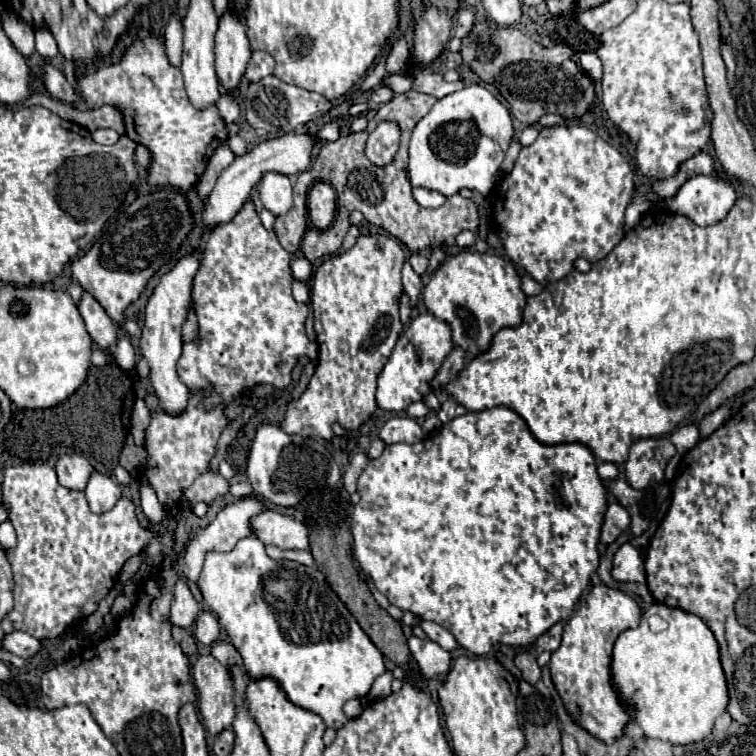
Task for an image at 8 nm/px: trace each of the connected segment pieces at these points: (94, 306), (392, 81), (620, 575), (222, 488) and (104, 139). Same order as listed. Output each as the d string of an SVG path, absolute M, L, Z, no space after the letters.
M84 292L78 308L80 308L80 314L82 314L84 322L86 322L86 330L92 336L92 340L102 350L114 346L116 340L118 340L118 326L106 314L106 310L100 306L100 302L92 294Z
M392 74L384 84L388 84L396 94L412 89L412 79L407 75Z
M624 544L614 554L612 576L620 582L646 582L644 562L640 552L632 544Z
M206 470L204 474L200 474L194 484L182 494L184 502L188 500L190 504L196 504L196 502L210 502L214 500L216 496L222 496L228 492L228 482L220 476L220 472L216 470Z
M104 128L104 130L94 130L92 136L94 136L94 140L96 140L98 144L116 144L116 142L120 140L120 134L118 134L116 130L108 130L108 128Z

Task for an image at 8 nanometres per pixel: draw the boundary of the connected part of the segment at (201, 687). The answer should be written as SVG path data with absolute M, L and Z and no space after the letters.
M210 654L198 656L192 666L192 678L200 694L200 714L212 736L228 728L234 720L232 680L228 670Z

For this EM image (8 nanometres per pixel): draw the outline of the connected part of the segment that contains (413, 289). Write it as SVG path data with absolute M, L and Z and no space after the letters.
M404 262L404 268L402 268L402 284L404 284L404 292L410 298L410 308L414 308L418 304L418 298L420 298L420 292L422 292L422 280L412 270L412 266L408 262Z

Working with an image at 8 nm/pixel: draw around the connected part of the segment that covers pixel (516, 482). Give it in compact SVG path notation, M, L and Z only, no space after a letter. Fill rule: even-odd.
M494 406L494 408L490 408L490 410L468 412L468 414L464 414L464 416L458 416L458 418L454 418L454 420L446 422L438 434L428 436L428 440L422 440L422 442L416 442L416 444L404 444L404 442L400 442L400 444L390 444L390 446L386 446L384 452L382 452L376 460L370 460L368 466L366 466L366 470L362 472L362 476L360 476L360 480L358 480L358 494L360 494L360 502L354 506L354 512L352 512L352 536L354 536L354 556L356 556L356 560L360 562L364 574L370 576L370 578L374 580L376 588L388 598L388 602L390 602L392 606L396 606L396 608L400 608L400 610L408 610L408 612L412 612L414 616L418 616L420 620L430 620L430 622L440 624L442 628L446 628L446 630L450 630L450 632L454 634L456 642L458 642L462 648L466 648L466 650L472 652L472 654L478 654L478 656L488 654L488 652L492 650L494 644L530 646L538 636L542 636L544 632L548 632L556 622L566 622L566 620L574 614L574 606L578 604L582 590L588 586L590 574L596 572L596 568L598 568L598 564L600 564L600 554L598 554L598 550L596 550L596 544L600 542L600 530L602 530L604 514L606 514L606 508L608 508L608 500L606 500L606 488L604 488L604 484L602 484L598 472L596 472L596 458L592 456L592 452L590 452L584 444L556 444L556 446L540 444L540 442L530 434L526 422L524 422L514 410L510 410L510 408L506 408L506 406ZM556 486L560 486L560 496L566 498L566 500L570 502L570 510L564 508L564 506L560 506L560 504L556 502L556 498L554 498L554 496L556 496L556 494L554 494L554 492L556 492Z

